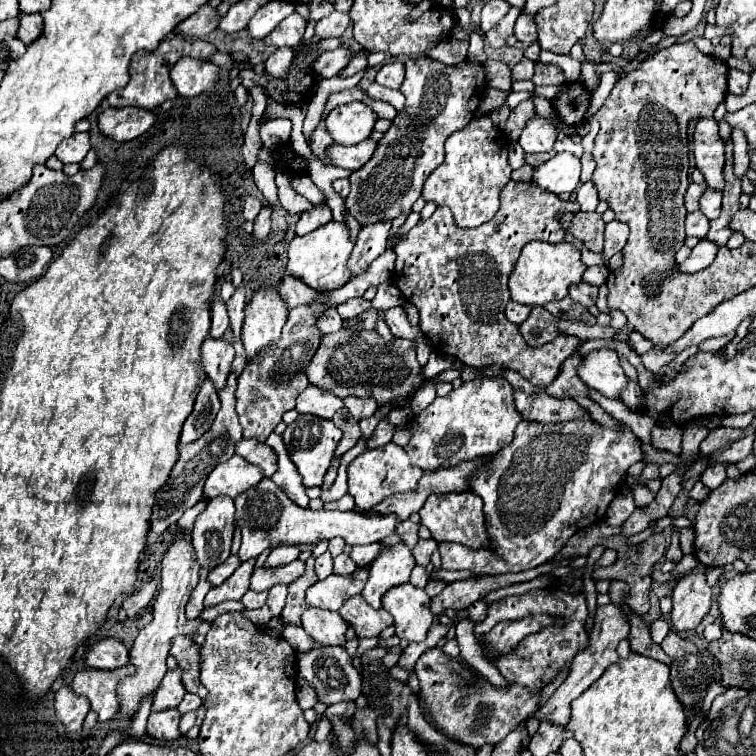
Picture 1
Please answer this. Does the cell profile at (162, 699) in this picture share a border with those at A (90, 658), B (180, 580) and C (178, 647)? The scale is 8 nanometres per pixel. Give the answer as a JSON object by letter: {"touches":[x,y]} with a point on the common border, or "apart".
{"A":"apart","B":{"touches":[160,683]},"C":{"touches":[181,679]}}

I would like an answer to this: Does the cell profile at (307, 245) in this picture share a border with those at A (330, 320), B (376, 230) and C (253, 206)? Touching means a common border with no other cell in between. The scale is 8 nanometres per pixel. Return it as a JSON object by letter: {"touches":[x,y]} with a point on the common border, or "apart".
{"A":"apart","B":{"touches":[349,258]},"C":"apart"}

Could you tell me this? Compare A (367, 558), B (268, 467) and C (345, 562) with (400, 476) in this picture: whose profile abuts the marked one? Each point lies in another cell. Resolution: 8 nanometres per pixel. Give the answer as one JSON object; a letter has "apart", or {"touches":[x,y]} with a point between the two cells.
{"A":"apart","B":"apart","C":"apart"}

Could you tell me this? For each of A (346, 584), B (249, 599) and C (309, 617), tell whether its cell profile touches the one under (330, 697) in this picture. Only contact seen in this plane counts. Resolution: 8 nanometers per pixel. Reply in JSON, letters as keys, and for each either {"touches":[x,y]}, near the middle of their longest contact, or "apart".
{"A":"apart","B":"apart","C":{"touches":[333,645]}}

